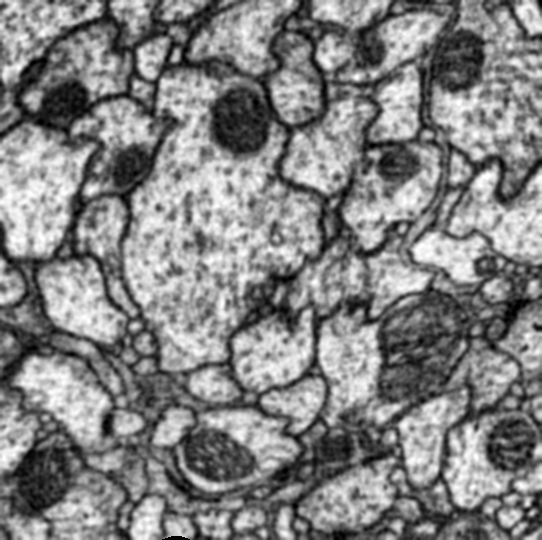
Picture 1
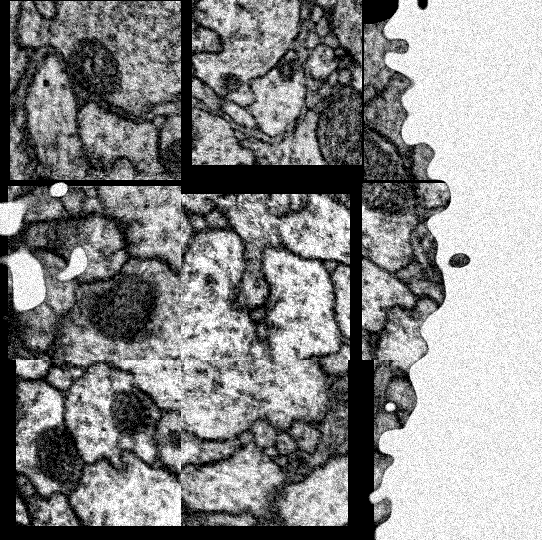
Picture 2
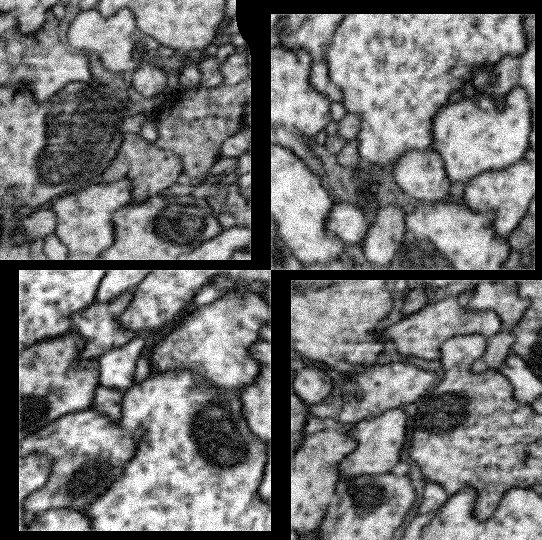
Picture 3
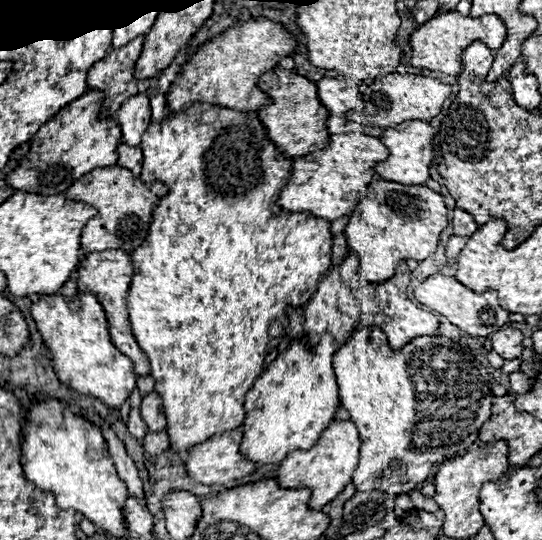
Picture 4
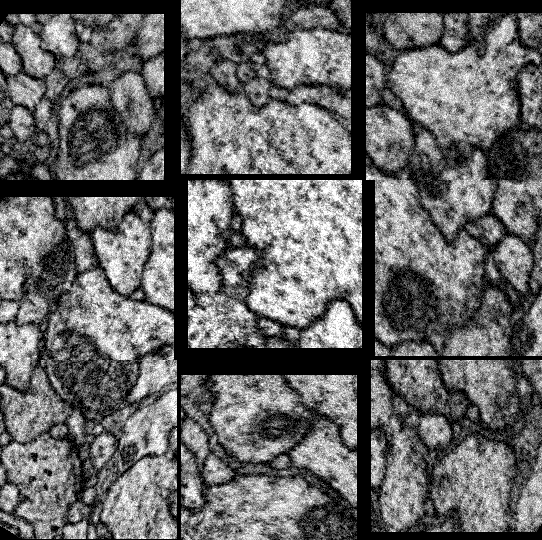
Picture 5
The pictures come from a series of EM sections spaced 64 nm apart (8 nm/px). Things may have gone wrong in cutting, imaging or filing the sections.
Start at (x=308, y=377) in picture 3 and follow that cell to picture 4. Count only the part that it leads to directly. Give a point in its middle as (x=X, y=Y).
(x=340, y=97)

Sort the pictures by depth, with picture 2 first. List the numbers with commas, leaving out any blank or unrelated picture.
2, 5, 3, 1, 4

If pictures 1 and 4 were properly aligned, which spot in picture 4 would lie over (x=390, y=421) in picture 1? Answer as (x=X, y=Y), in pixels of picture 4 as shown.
(x=427, y=477)

